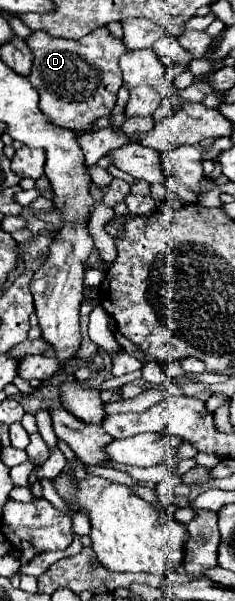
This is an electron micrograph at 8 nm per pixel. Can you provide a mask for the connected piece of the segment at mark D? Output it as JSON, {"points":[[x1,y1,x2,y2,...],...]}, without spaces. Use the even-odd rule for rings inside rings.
{"points":[[99,27,81,39,59,39,45,31,33,31,27,39,33,53,33,69,29,81,39,93,39,109,57,127,65,129,89,129,99,117,111,115,117,93,123,85,119,57,129,49,123,39,109,33,107,27]]}

